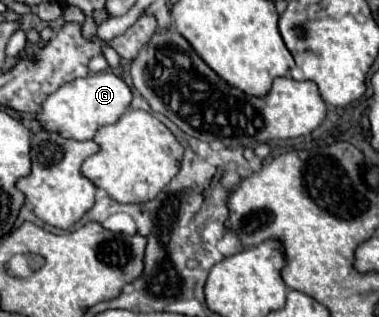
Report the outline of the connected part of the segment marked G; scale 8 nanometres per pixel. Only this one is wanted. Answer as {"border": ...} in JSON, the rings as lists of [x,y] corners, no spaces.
{"border":[[[113,72],[89,74],[85,78],[77,78],[69,84],[63,84],[57,92],[53,92],[41,106],[37,120],[43,124],[45,130],[55,130],[61,136],[69,136],[73,140],[89,140],[101,126],[119,122],[119,118],[127,112],[131,100],[133,92],[121,76]]]}

